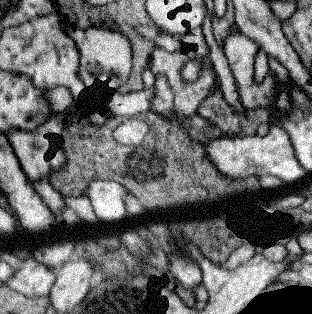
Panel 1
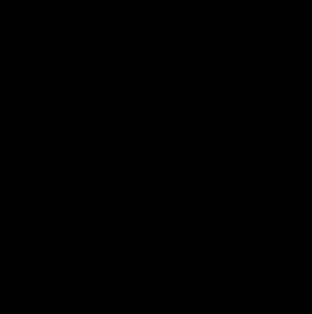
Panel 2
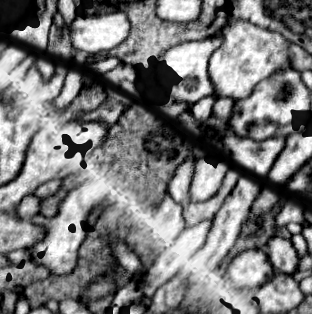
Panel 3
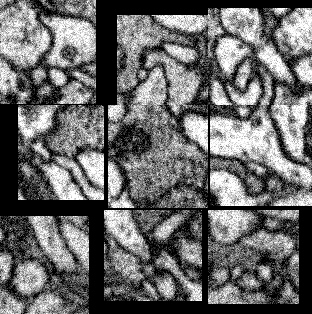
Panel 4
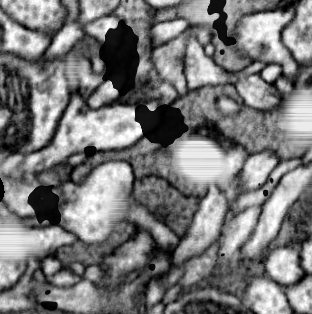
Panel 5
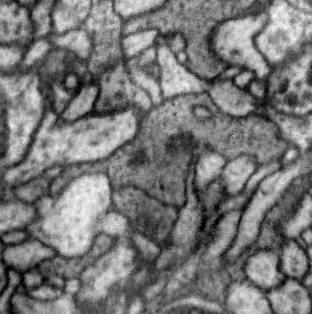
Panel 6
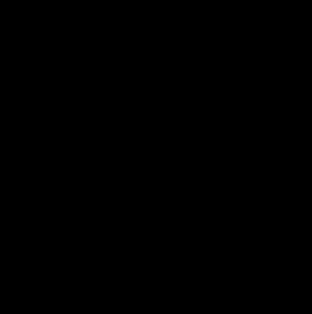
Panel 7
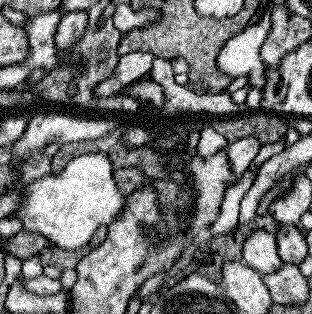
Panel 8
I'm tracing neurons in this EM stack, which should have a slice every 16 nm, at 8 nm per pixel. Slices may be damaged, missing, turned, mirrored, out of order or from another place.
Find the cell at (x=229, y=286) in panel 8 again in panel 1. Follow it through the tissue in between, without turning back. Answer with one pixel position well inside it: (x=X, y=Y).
(x=73, y=282)

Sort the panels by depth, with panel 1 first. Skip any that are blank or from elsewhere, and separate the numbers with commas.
1, 3, 4, 5, 6, 8

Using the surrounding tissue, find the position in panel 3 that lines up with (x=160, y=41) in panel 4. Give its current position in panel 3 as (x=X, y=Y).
(x=119, y=57)

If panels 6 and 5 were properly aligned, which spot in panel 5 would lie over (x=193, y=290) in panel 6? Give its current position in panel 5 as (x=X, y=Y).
(x=211, y=282)

